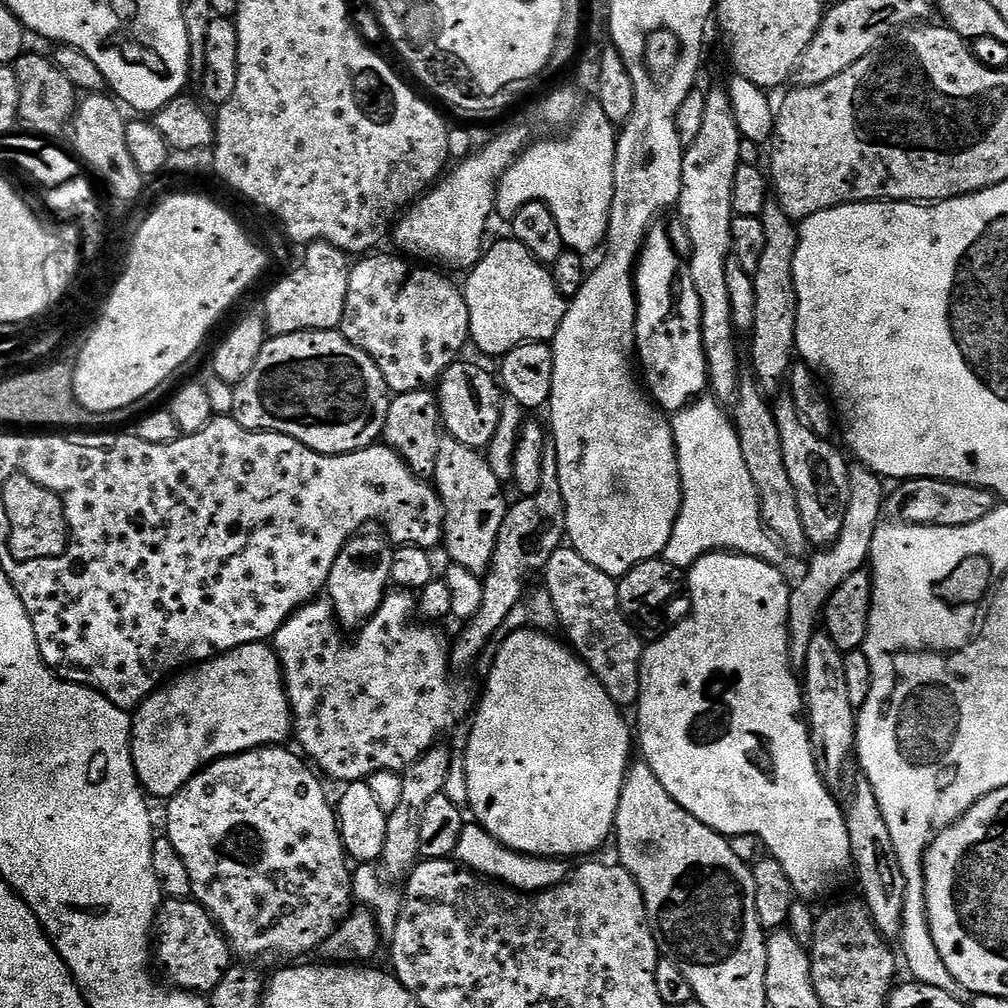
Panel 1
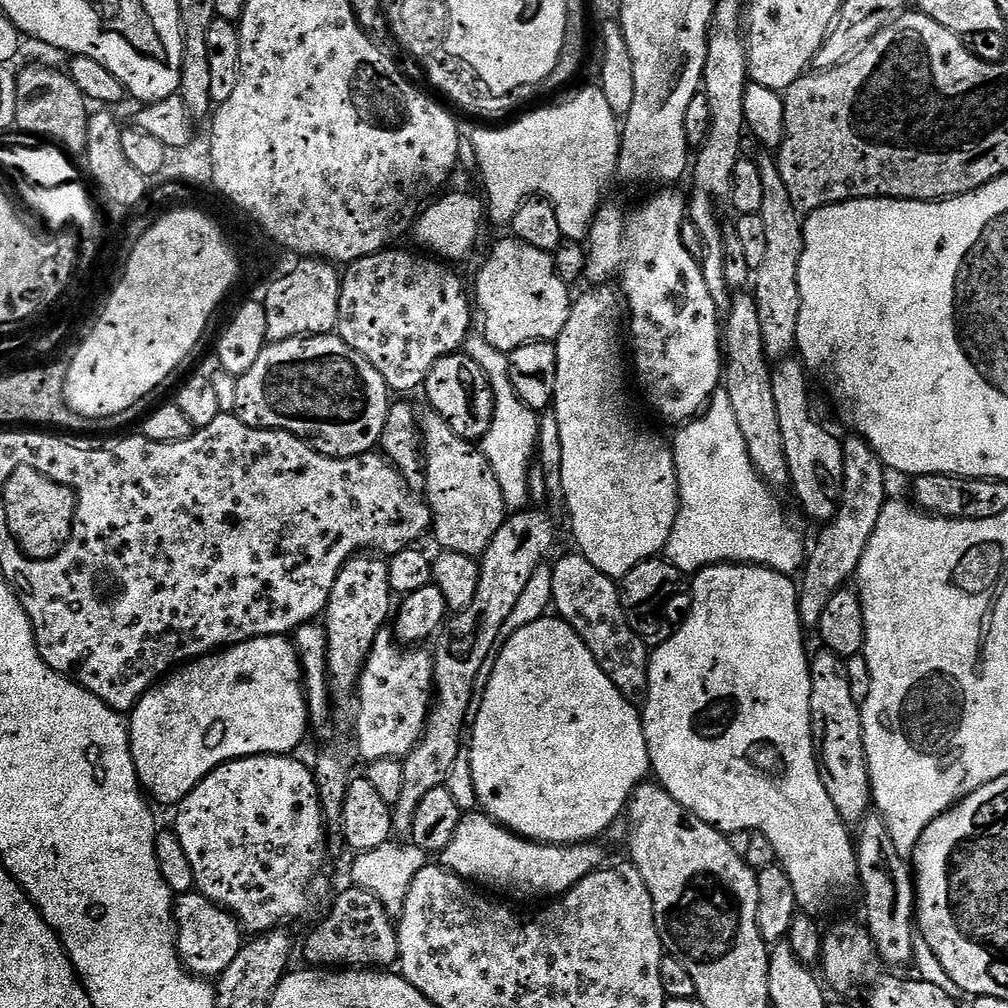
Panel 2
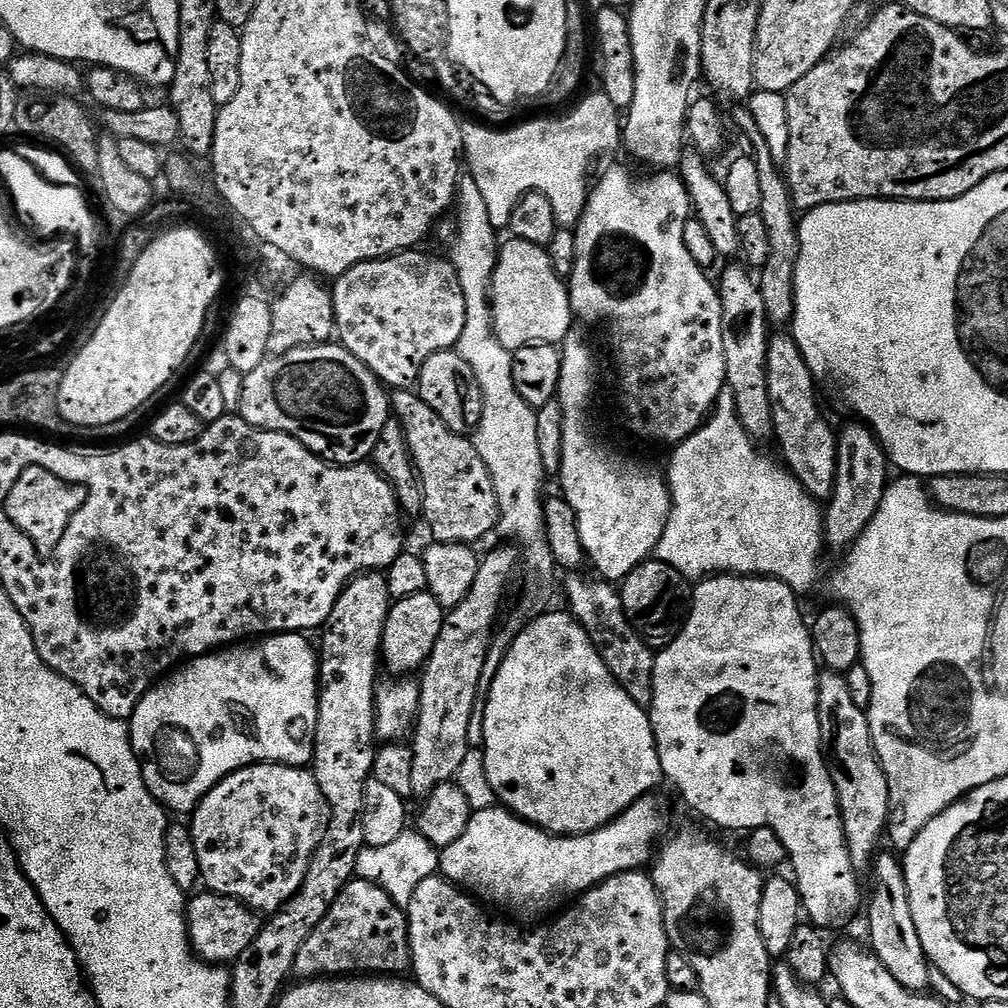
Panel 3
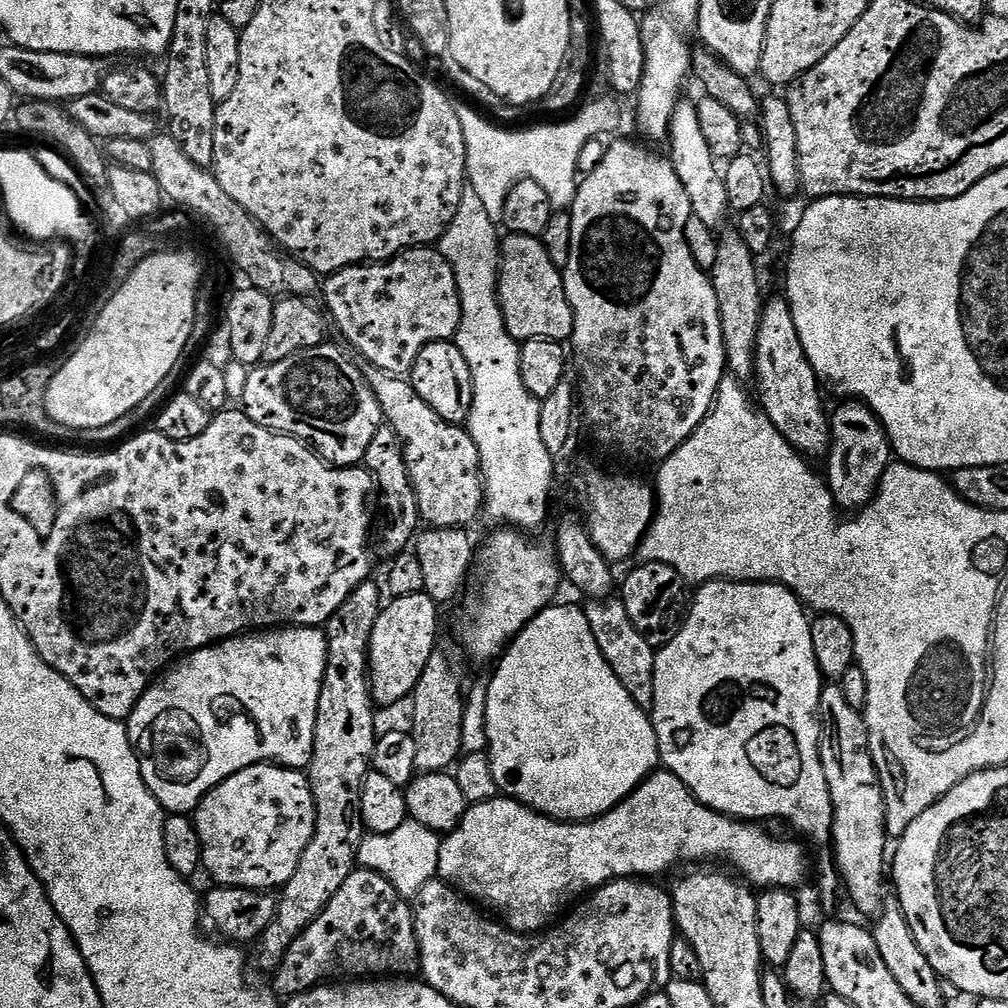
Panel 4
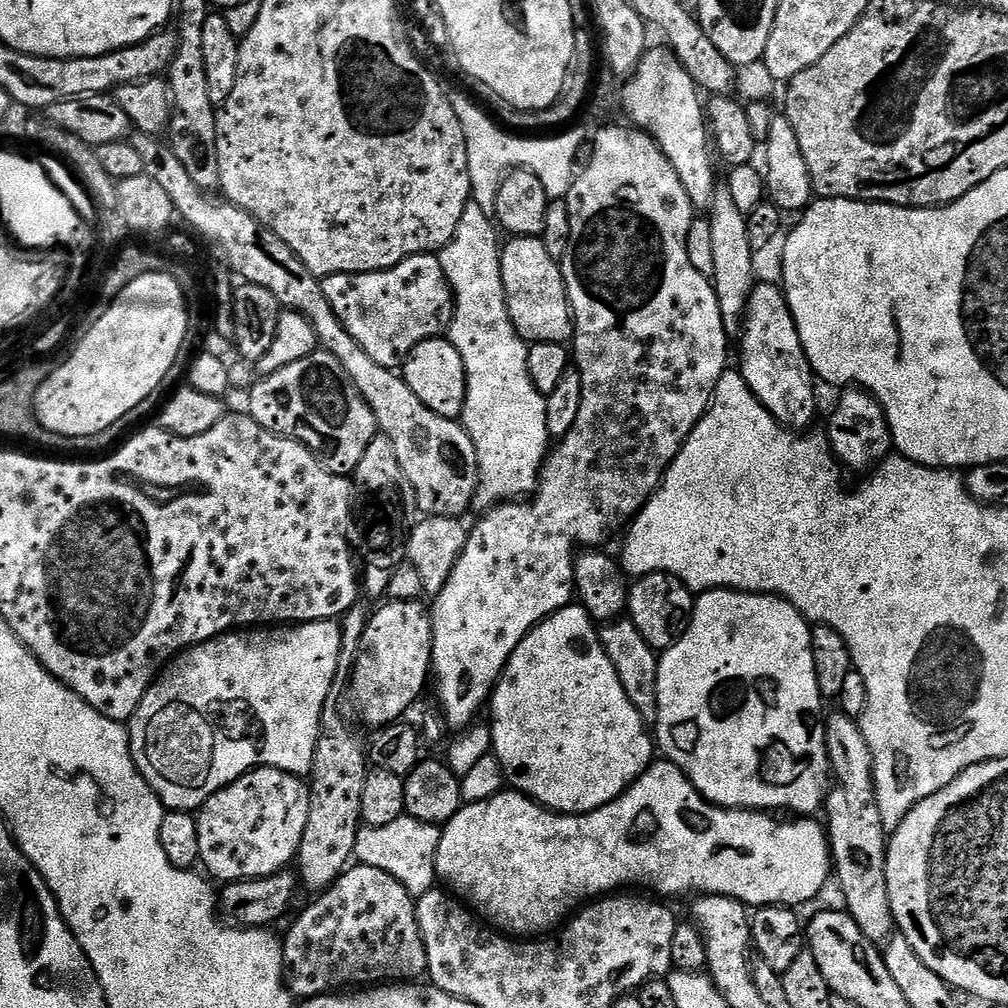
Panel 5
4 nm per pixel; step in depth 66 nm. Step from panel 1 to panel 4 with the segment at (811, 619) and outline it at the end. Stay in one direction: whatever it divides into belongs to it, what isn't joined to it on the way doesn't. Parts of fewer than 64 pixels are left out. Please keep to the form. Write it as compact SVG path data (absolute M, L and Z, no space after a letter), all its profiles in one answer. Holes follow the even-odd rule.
M844 402L840 409L830 416L832 442L828 445L826 479L828 489L836 499L837 509L859 510L868 507L876 497L876 488L882 482L889 464L893 463L892 444L888 441L886 430L867 404Z

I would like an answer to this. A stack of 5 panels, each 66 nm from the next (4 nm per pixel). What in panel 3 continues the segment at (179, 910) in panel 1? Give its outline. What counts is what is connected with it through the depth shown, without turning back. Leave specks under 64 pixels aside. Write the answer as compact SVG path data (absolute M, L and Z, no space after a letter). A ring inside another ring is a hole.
M207 890L197 891L196 894L197 896L193 900L191 897L186 904L188 943L200 959L217 966L231 965L260 933L261 917L246 907L241 900Z

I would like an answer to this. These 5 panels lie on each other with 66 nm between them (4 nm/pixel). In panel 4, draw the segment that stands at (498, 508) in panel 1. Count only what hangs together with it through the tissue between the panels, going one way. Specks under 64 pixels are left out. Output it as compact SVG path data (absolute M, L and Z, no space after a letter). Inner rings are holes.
M369 363L363 365L362 371L370 390L374 390L378 398L387 427L392 428L402 442L421 521L433 528L467 529L468 524L481 519L484 477L480 474L478 446L470 438L467 427L451 424L434 414L405 377L392 376Z

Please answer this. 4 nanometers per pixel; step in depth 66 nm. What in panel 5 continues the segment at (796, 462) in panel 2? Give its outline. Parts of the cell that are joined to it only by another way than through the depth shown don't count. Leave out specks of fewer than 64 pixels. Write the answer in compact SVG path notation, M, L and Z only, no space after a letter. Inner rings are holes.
M757 283L748 295L748 309L742 325L740 343L740 365L738 371L750 390L762 402L762 406L779 424L793 430L808 430L812 419L816 416L816 384L810 362L806 358L806 350L802 346L802 338L798 334L798 326L792 317L788 300L784 297L784 289L779 284Z

